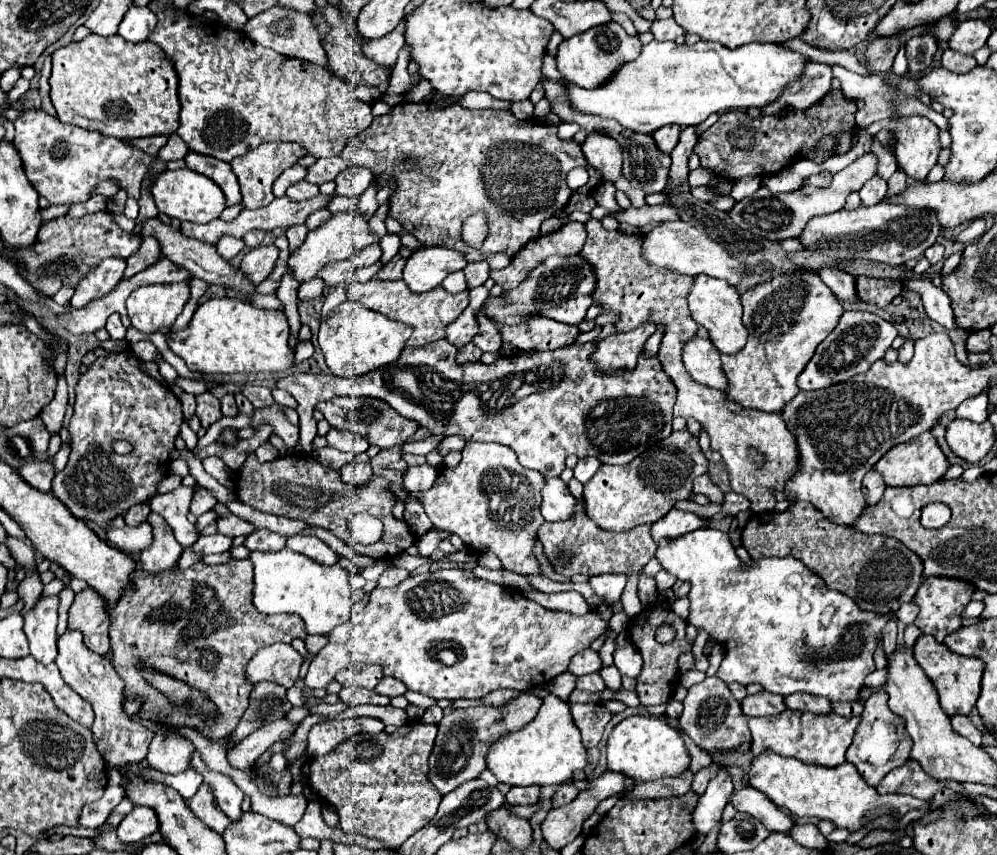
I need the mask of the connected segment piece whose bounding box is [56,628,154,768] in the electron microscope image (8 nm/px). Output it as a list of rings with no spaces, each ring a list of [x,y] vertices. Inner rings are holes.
[[[66,630],[60,638],[58,638],[58,656],[56,656],[56,666],[64,678],[64,682],[76,692],[80,694],[84,700],[88,700],[94,708],[96,720],[92,724],[92,732],[94,732],[94,740],[98,750],[102,752],[106,766],[108,768],[118,768],[126,762],[140,762],[146,758],[148,754],[148,746],[150,740],[154,738],[152,730],[146,730],[144,726],[132,722],[124,710],[122,710],[122,702],[124,702],[124,680],[116,674],[114,666],[110,660],[106,660],[104,656],[98,656],[96,652],[90,652],[90,648],[86,648],[82,634],[78,630]]]

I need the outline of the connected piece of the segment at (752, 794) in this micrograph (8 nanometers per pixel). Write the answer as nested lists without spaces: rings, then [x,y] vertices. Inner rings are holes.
[[[746,786],[746,788],[738,790],[738,792],[734,792],[730,802],[736,806],[736,810],[748,812],[750,816],[754,816],[762,824],[766,824],[766,828],[770,828],[772,832],[790,832],[792,826],[796,824],[788,814],[780,812],[776,808],[776,804],[772,800],[768,800],[756,788]]]

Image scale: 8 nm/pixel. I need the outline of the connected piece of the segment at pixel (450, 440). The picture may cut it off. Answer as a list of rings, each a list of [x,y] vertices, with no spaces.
[[[448,436],[448,438],[444,438],[440,444],[438,444],[438,452],[440,452],[440,456],[444,458],[446,454],[450,454],[450,452],[460,452],[462,448],[464,448],[464,438],[460,438],[460,436]]]

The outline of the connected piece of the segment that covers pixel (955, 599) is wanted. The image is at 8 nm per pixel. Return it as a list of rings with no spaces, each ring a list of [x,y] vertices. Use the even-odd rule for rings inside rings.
[[[938,576],[924,578],[916,596],[914,596],[914,602],[920,608],[920,614],[914,620],[914,624],[922,630],[922,634],[930,634],[938,642],[944,642],[944,638],[950,632],[956,632],[958,628],[962,628],[962,610],[972,600],[974,590],[976,588],[970,582],[964,582],[964,580],[950,580],[946,576],[942,576],[942,578],[938,578]]]

